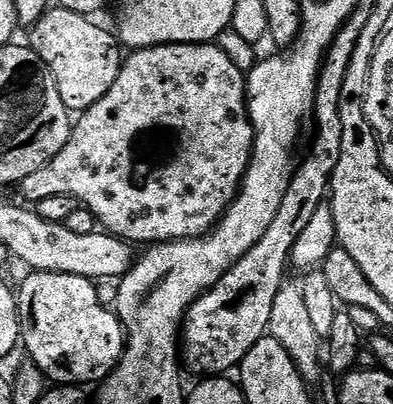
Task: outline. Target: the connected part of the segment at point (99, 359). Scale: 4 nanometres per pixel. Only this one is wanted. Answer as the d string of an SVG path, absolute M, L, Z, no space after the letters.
M30 271L29 277L16 289L17 313L21 319L21 344L24 355L39 366L46 381L57 386L100 385L109 377L127 347L127 333L121 327L121 319L116 311L101 301L97 293L98 285L92 280L75 274L55 274L54 272Z

